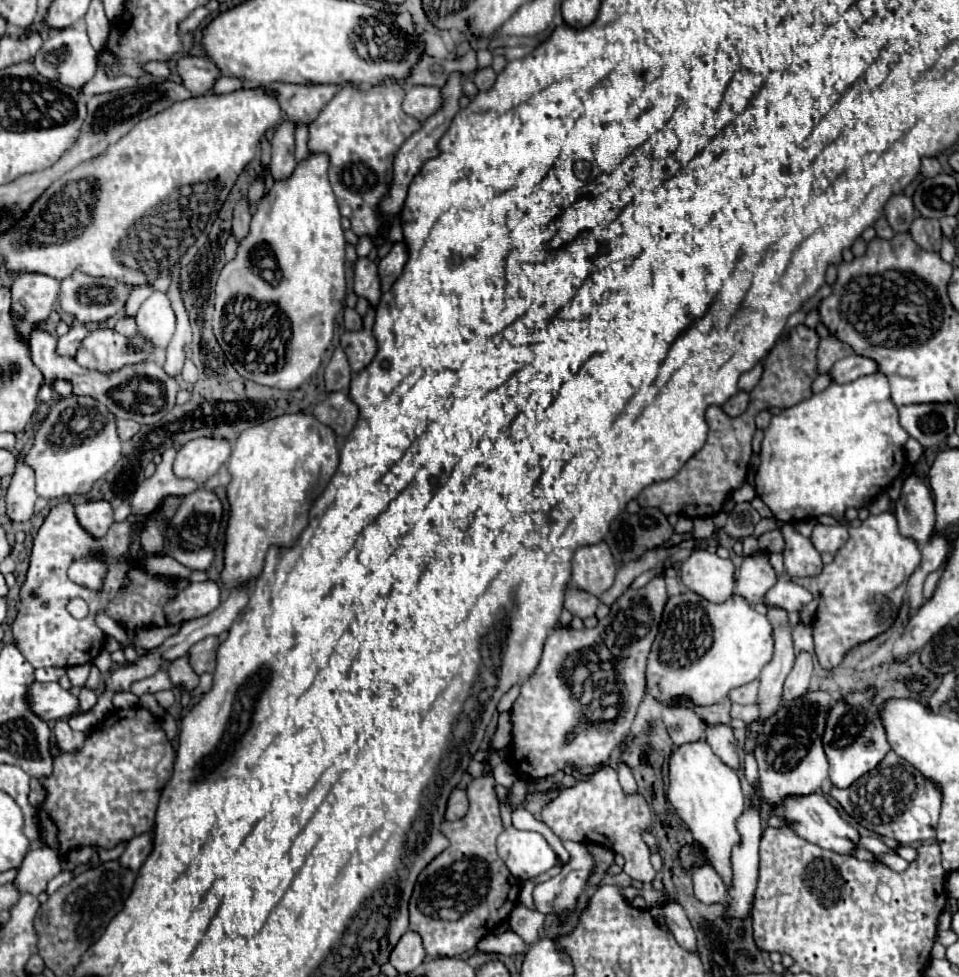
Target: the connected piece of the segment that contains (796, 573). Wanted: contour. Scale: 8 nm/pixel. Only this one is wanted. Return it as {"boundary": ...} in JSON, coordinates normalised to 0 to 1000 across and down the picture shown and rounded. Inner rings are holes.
{"boundary":[[[816,537],[814,546],[819,550],[819,586],[823,591],[846,591],[854,589],[858,582],[856,566],[848,560],[846,552],[833,548],[827,537]]]}

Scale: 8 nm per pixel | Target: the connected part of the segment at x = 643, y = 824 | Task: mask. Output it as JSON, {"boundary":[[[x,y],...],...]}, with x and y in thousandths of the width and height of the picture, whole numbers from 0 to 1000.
{"boundary":[[[627,785],[618,795],[604,799],[597,806],[585,808],[579,820],[566,828],[566,842],[572,844],[579,855],[595,861],[616,861],[633,867],[652,879],[652,894],[668,904],[679,904],[685,892],[679,887],[677,869],[670,861],[670,853],[679,851],[679,826],[670,814],[654,814],[643,797],[643,789]]]}

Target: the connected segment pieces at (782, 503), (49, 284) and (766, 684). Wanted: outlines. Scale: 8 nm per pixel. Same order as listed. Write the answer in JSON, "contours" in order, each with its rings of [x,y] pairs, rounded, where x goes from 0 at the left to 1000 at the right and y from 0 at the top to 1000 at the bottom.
{"contours":[[[[902,384],[883,394],[867,392],[860,400],[846,404],[829,417],[816,419],[814,425],[804,429],[794,453],[794,476],[787,484],[789,507],[800,519],[825,521],[825,527],[879,529],[883,519],[904,519],[929,496],[942,480],[942,455],[946,449],[946,441],[935,431],[935,417],[929,410],[923,384]]],[[[20,279],[14,288],[11,302],[16,320],[22,329],[16,331],[20,345],[28,347],[30,335],[43,333],[57,314],[62,288],[43,279]]],[[[802,623],[800,632],[804,636],[806,648],[808,648],[808,668],[791,693],[794,703],[791,703],[791,718],[789,720],[794,722],[796,736],[804,734],[812,726],[816,697],[829,679],[825,642],[821,638],[821,627],[814,623]]]]}

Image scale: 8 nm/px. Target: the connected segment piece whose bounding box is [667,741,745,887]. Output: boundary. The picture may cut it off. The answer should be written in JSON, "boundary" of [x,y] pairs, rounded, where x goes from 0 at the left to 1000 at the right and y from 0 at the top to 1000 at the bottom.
{"boundary":[[[735,758],[710,763],[698,777],[698,820],[714,840],[725,861],[733,867],[737,881],[748,892],[758,908],[764,904],[762,871],[773,863],[769,838],[777,830],[777,818],[773,812],[769,791],[760,789]]]}

